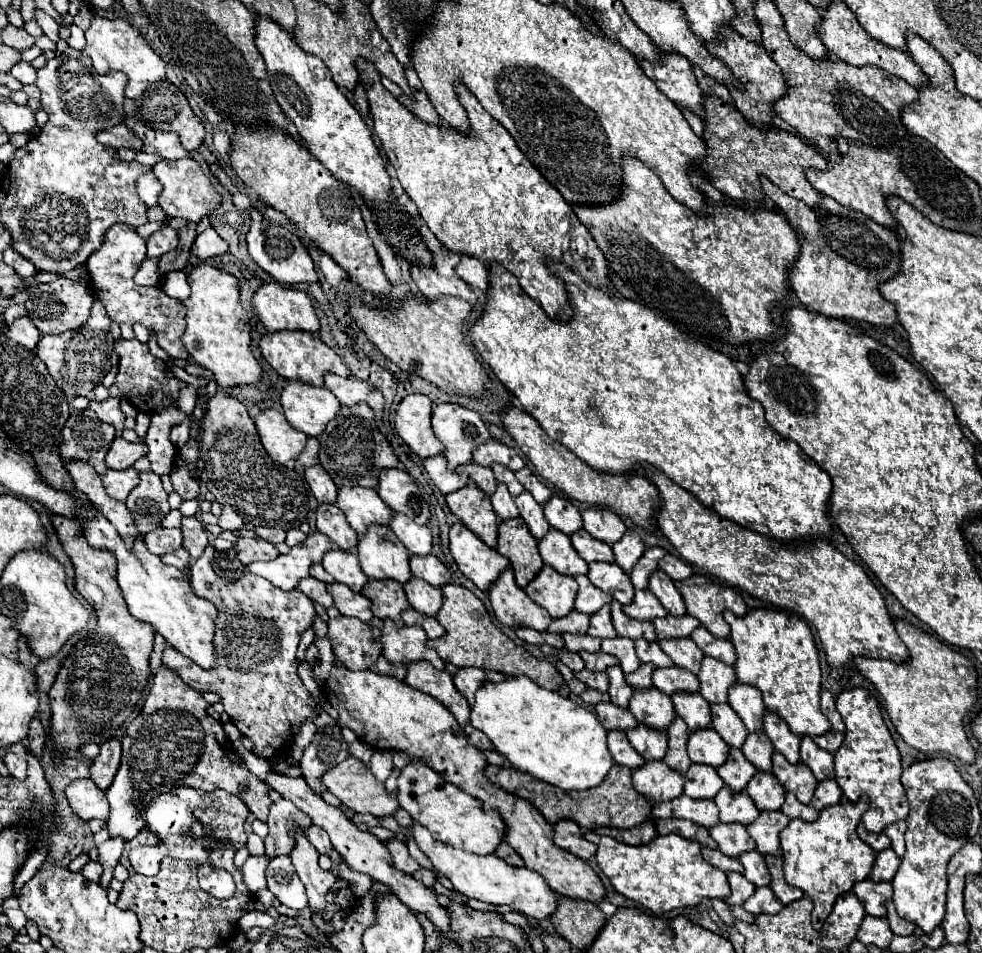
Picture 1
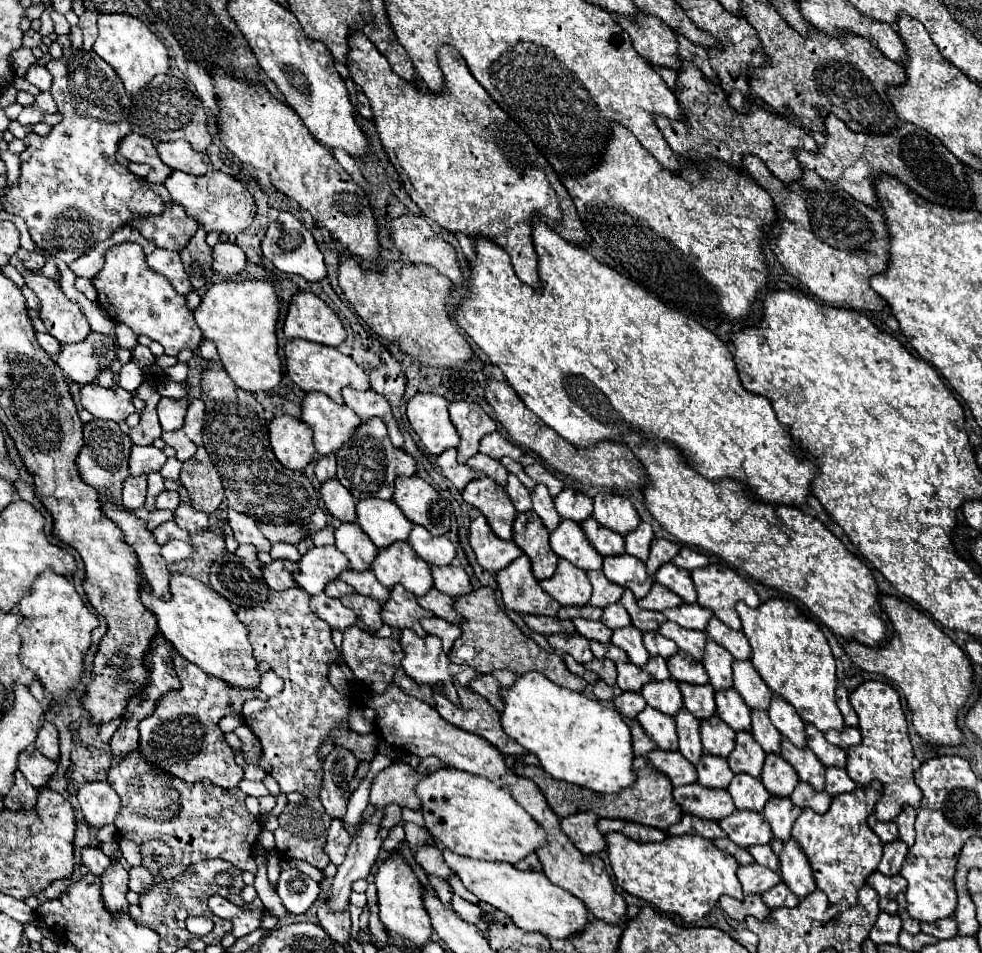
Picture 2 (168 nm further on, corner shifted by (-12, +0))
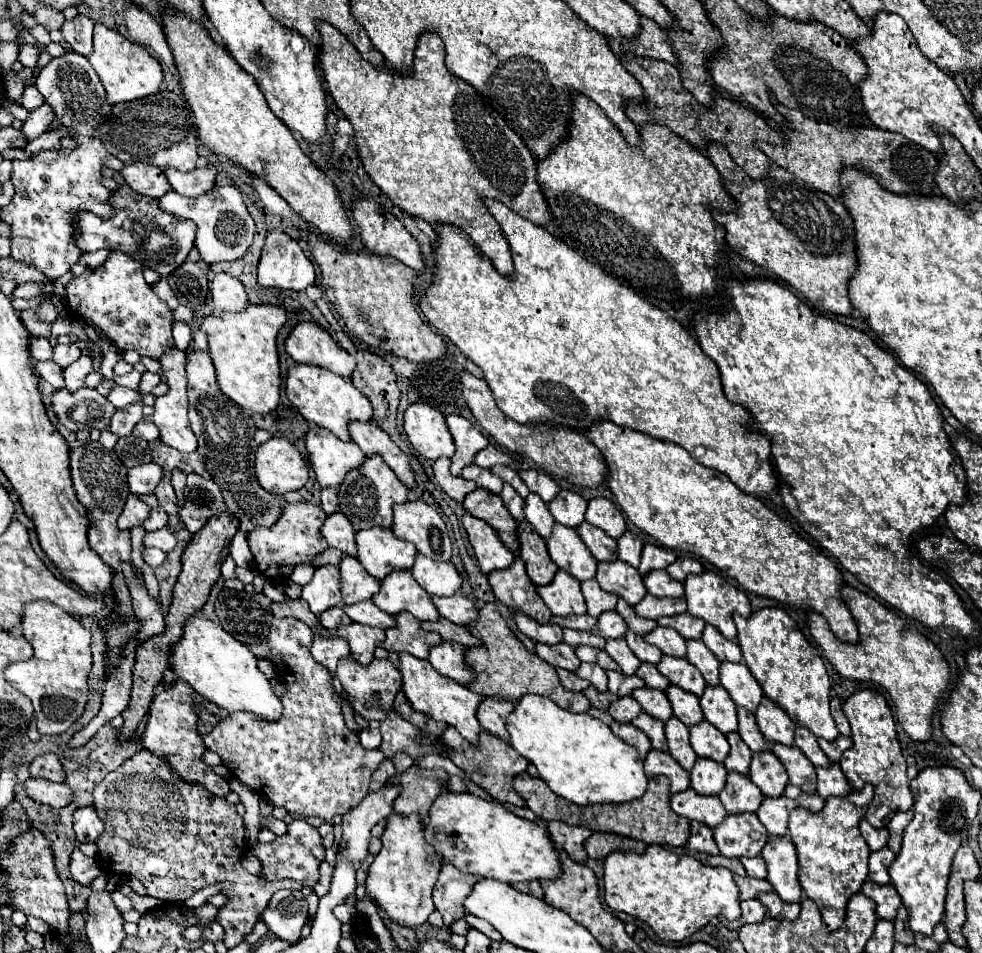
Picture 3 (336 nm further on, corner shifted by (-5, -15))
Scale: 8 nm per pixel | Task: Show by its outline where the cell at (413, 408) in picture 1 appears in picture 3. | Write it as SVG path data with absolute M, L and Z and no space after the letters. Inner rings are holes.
M411 404L403 416L403 428L411 446L427 460L453 456L455 444L447 430L445 416L429 404Z

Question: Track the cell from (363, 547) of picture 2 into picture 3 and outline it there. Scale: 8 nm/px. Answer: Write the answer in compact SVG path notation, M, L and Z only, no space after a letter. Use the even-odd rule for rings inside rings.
M343 556L341 564L341 594L343 604L357 604L363 600L371 600L379 592L379 580L371 580L363 566L353 556Z

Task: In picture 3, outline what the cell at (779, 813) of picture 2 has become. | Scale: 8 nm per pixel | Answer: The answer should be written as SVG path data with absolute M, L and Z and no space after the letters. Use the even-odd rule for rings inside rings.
M783 796L777 798L763 798L759 810L757 810L757 818L761 820L761 824L767 828L767 832L771 836L785 836L787 834L787 818L789 812L797 806L795 800Z

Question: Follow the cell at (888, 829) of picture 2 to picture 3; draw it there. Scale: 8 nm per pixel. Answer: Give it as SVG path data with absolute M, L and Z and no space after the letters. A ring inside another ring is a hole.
M865 818L861 820L859 824L859 830L861 830L861 836L865 838L865 842L869 844L869 848L875 852L879 848L883 848L887 844L887 838L889 838L889 832L887 828L873 828Z

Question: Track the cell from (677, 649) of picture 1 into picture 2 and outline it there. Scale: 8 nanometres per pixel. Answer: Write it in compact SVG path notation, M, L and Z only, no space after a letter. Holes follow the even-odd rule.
M666 621L664 625L660 625L658 629L660 635L672 639L684 653L688 653L692 659L702 661L704 651L706 651L706 635L702 631L692 631L692 629L684 629L680 625L674 625L670 621Z

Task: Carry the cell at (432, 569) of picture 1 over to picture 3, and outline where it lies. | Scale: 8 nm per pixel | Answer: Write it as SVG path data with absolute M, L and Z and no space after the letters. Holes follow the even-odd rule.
M457 592L455 596L447 596L447 598L435 596L435 598L431 598L431 600L433 600L435 608L439 610L439 614L441 614L443 618L451 620L451 622L457 624L457 626L465 626L465 628L467 628L467 626L473 624L473 622L477 620L477 616L479 616L477 606L475 606L469 598L465 598L461 592Z

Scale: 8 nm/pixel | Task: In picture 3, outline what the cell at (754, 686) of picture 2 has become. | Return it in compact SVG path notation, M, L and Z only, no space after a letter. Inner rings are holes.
M721 662L719 680L737 706L743 706L749 712L755 712L755 708L759 706L759 702L763 698L763 690L757 684L757 680L753 678L751 670L743 662L739 662L739 664Z

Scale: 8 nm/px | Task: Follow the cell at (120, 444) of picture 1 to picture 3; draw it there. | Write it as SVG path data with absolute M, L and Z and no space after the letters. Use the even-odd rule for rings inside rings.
M149 462L149 464L141 464L141 466L131 468L129 470L129 476L127 476L131 494L135 494L135 496L153 494L153 490L155 490L157 482L161 480L161 476L163 476L163 470L155 462Z

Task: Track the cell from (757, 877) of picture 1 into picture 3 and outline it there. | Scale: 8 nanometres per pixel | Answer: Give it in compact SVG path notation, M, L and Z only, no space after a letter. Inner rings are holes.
M743 856L741 862L743 862L749 876L753 876L753 878L765 878L767 876L767 868L765 868L765 862L763 862L761 856L755 856L755 858L745 858Z

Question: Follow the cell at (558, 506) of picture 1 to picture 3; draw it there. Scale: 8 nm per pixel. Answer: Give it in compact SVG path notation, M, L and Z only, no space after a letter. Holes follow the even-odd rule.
M559 490L559 494L549 502L549 510L551 510L553 518L555 518L559 524L577 528L577 526L585 520L587 502L585 502L583 496L579 496L577 492Z

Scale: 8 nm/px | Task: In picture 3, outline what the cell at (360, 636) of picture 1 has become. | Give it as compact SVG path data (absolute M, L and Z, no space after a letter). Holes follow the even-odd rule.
M347 656L347 660L339 662L335 676L341 680L341 684L347 692L347 700L351 702L351 708L365 720L383 722L387 718L389 710L393 708L393 700L395 700L397 692L401 690L401 672L389 660L375 658L371 664L361 666L361 664L355 664L355 660L351 660L351 656Z

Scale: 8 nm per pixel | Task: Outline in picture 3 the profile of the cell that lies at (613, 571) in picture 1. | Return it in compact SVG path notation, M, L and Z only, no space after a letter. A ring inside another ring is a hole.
M623 560L599 562L595 578L603 590L621 596L631 606L635 606L647 594L641 574L633 566L623 564Z

